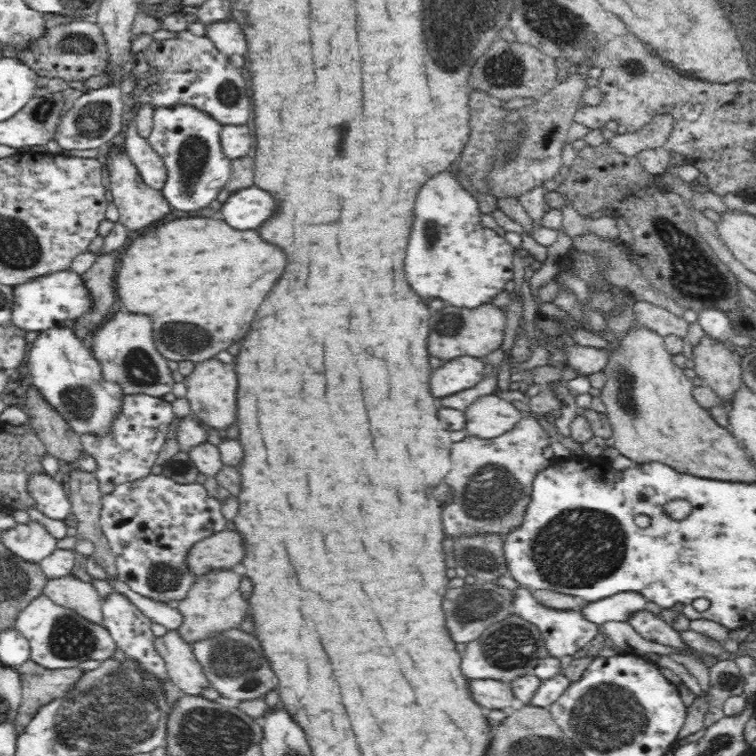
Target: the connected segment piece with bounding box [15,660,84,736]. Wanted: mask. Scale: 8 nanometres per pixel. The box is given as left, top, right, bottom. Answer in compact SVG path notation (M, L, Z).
M28 660L16 668L22 681L22 696L15 720L16 736L22 734L34 715L48 702L62 698L84 674L80 668L49 670Z

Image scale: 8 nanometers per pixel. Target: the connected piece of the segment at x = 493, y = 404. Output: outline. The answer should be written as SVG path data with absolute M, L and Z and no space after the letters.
M493 393L480 396L465 410L465 428L469 435L481 439L495 439L511 431L523 417L510 401Z

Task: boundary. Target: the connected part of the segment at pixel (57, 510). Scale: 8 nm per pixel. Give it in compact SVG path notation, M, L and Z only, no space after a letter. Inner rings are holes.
M52 471L34 473L29 478L28 492L36 500L37 509L48 518L65 521L72 505L62 489L63 485L53 478Z

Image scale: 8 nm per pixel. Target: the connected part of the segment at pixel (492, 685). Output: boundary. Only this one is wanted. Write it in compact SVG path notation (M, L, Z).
M468 679L468 684L472 688L472 696L480 706L484 706L486 710L501 710L512 706L515 694L511 689L511 683L497 680L472 680Z

